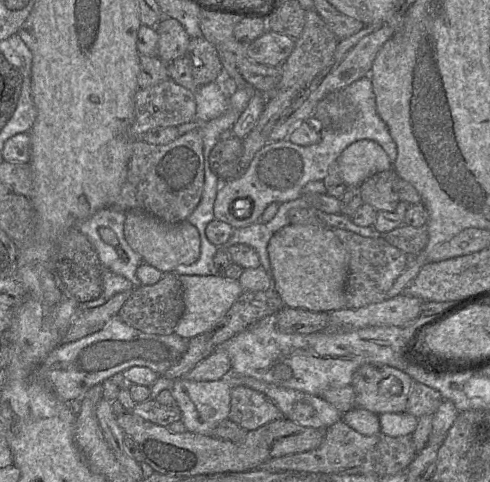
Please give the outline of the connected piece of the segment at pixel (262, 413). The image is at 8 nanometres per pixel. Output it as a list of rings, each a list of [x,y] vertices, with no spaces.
[[[237,386],[231,394],[229,419],[248,431],[283,417],[279,408],[261,392]]]

